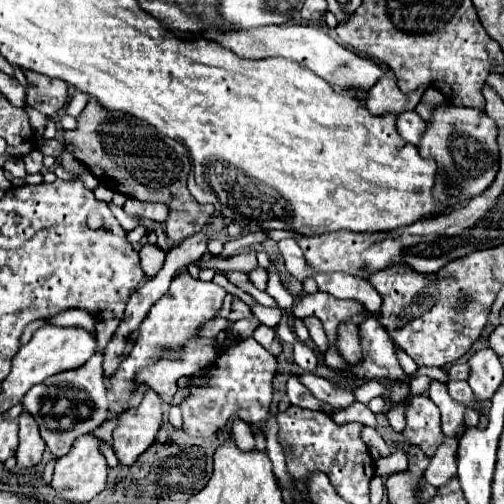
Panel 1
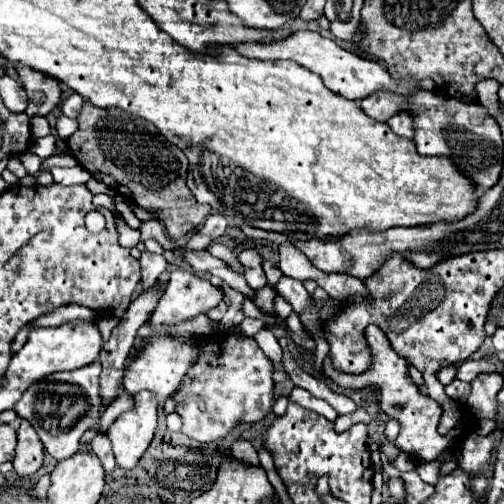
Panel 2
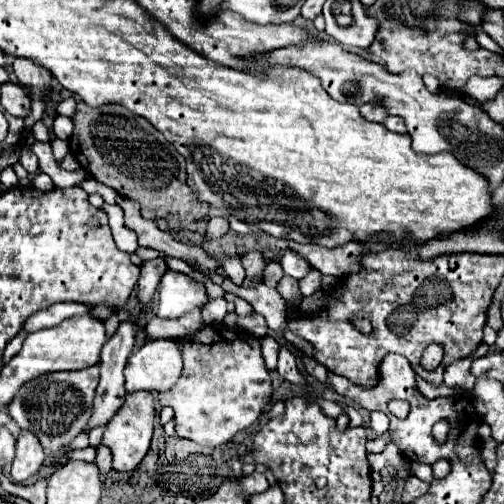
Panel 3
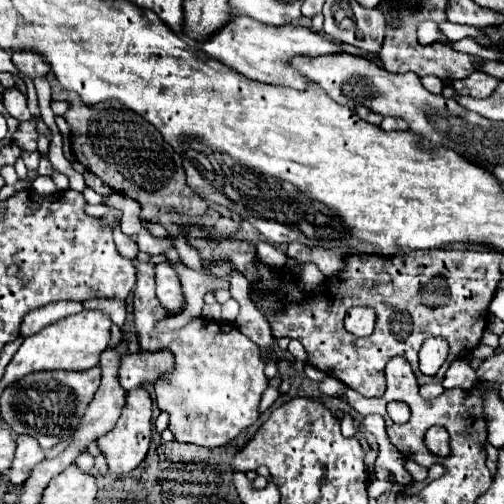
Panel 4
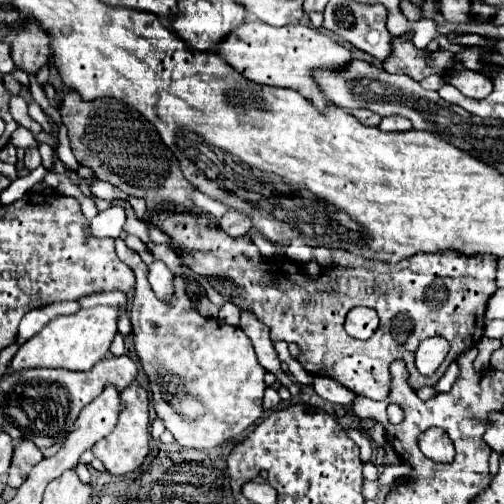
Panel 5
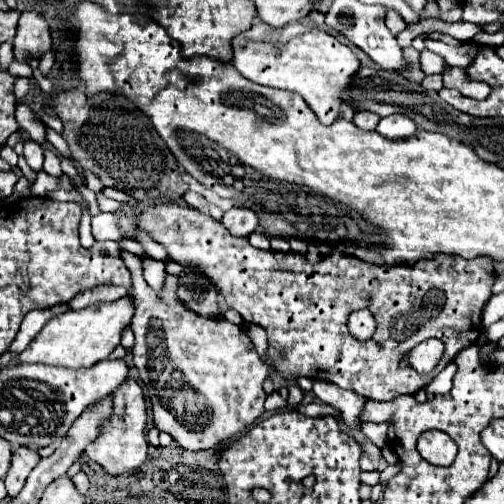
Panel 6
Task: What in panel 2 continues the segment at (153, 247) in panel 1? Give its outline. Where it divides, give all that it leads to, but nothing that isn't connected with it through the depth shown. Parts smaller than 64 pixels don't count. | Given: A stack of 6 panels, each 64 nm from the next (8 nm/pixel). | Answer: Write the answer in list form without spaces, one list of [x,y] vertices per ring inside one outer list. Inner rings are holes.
[[[144,250],[140,256],[140,266],[142,266],[142,284],[144,288],[148,288],[148,284],[154,284],[164,274],[164,268],[168,268],[168,262],[164,260],[162,254]]]

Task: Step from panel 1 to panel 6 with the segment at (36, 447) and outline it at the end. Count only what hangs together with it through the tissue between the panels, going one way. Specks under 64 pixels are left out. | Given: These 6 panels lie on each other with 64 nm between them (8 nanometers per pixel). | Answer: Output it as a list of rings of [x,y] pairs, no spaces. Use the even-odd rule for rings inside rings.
[[[20,446],[14,454],[12,454],[12,466],[6,474],[6,490],[10,496],[16,496],[20,492],[20,488],[24,486],[24,480],[28,478],[30,470],[40,462],[40,454],[32,448]]]

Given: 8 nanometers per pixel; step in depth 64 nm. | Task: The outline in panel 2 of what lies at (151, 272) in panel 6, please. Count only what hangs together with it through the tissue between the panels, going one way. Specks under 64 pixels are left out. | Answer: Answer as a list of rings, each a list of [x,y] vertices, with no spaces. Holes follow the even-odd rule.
[[[174,268],[172,276],[168,276],[164,296],[148,322],[150,326],[176,326],[198,314],[208,314],[222,300],[222,288],[216,288],[186,270]]]

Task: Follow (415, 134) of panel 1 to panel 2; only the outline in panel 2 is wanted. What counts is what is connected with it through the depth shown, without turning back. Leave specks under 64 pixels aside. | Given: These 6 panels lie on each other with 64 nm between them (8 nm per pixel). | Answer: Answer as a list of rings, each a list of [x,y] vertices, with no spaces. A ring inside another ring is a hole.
[[[400,112],[400,114],[396,114],[394,118],[390,118],[388,124],[390,124],[390,128],[392,128],[398,136],[404,136],[404,138],[408,138],[408,140],[414,138],[414,116],[412,116],[412,114]]]

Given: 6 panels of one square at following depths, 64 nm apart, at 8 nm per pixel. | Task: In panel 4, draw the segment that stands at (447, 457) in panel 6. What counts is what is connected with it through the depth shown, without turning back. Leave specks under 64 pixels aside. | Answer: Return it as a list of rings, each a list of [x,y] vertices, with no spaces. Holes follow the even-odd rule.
[[[440,426],[430,428],[426,432],[426,444],[436,454],[448,454],[450,452],[450,448],[448,448],[448,430],[440,428]]]

